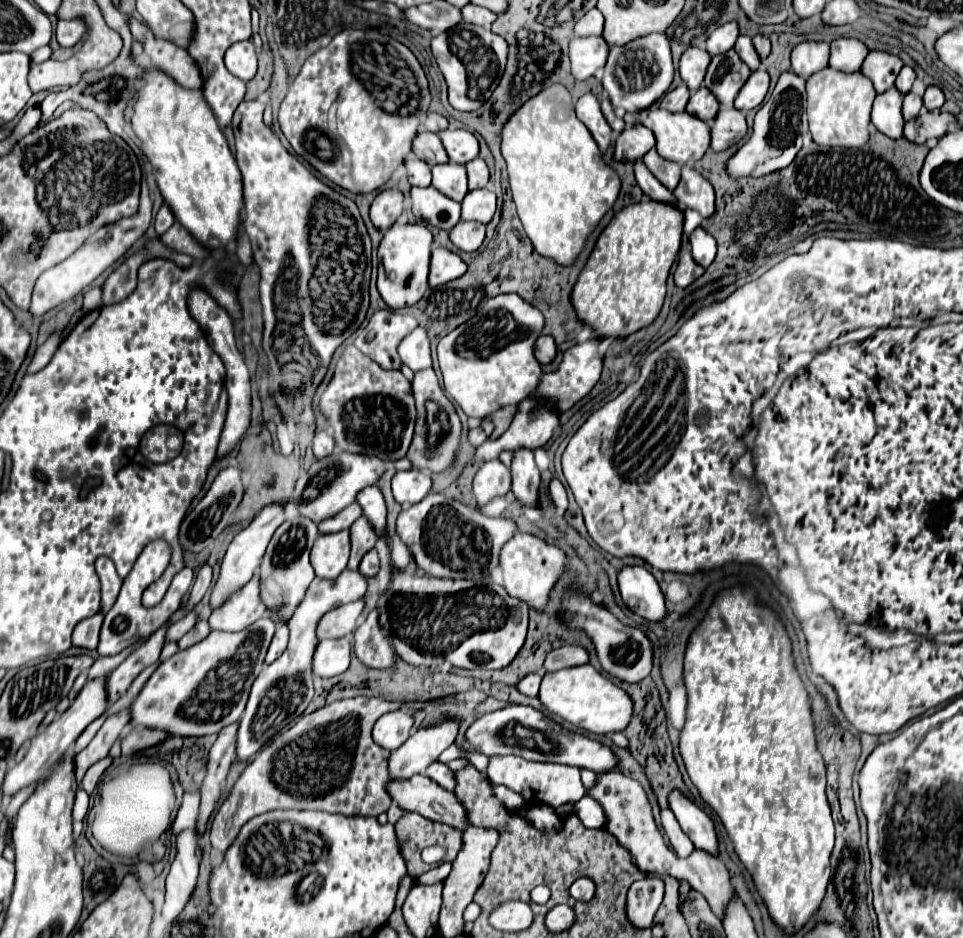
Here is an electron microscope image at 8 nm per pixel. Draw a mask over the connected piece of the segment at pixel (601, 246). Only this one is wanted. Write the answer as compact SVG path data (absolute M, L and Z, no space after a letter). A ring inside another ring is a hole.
M643 198L619 210L609 226L601 232L591 258L581 272L571 302L581 322L591 324L603 338L629 336L649 326L665 298L669 270L679 254L683 236L685 210Z

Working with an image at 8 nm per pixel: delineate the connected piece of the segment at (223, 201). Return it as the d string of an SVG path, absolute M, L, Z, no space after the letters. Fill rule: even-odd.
M161 70L143 72L143 88L133 106L133 132L153 166L157 186L175 218L207 248L225 248L237 238L243 198L241 172L229 144L203 98L203 90L187 90Z

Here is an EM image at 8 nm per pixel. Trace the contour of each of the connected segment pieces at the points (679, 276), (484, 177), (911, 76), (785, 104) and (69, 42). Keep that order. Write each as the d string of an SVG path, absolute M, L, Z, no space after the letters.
M685 248L681 252L681 258L679 258L679 266L675 270L675 286L681 286L681 288L687 288L689 284L693 284L701 274L705 272L705 268L701 268L689 254L689 250Z
M475 158L467 164L467 176L469 176L469 190L485 188L489 182L489 168L483 158Z
M903 66L903 70L899 72L899 76L897 76L897 80L895 80L897 90L901 90L901 94L907 94L907 92L911 90L911 86L913 86L915 78L917 78L915 70L913 70L911 66Z
M783 72L771 98L759 108L755 114L753 134L747 144L729 160L727 170L733 178L741 178L745 174L751 176L765 176L769 172L781 170L783 166L789 166L797 152L801 150L803 138L809 132L807 122L807 90L805 90L805 78L795 72Z
M80 18L67 20L67 22L59 20L57 23L55 35L63 48L75 46L83 38L83 34L86 34L86 26Z

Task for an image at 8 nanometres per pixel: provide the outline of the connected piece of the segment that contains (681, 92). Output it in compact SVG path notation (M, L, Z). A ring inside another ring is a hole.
M681 84L681 86L677 86L675 90L671 90L663 96L661 108L669 110L669 112L683 112L689 98L691 98L691 92L687 90L687 84Z

